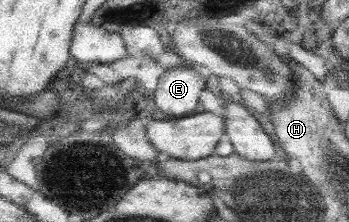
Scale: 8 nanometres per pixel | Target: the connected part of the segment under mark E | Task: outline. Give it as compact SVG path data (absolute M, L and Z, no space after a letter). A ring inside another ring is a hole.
M188 67L165 69L152 91L153 104L166 116L192 115L205 79Z

